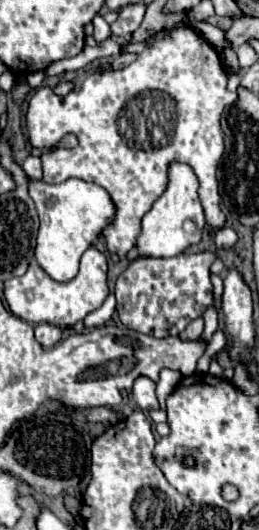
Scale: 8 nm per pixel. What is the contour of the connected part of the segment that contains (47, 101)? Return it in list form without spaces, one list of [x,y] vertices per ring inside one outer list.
[[[178,27],[178,29],[172,31],[170,37],[162,39],[162,41],[156,41],[156,43],[152,43],[150,47],[146,47],[146,49],[138,55],[138,59],[136,59],[134,63],[130,63],[128,67],[124,67],[124,69],[113,70],[109,65],[104,63],[98,65],[98,67],[94,69],[94,73],[86,77],[86,81],[82,83],[82,87],[70,91],[66,97],[54,95],[50,87],[40,87],[40,89],[34,93],[34,97],[30,99],[30,105],[28,105],[28,113],[26,113],[28,135],[30,135],[32,147],[56,149],[58,141],[60,141],[66,133],[74,133],[74,135],[78,137],[78,145],[76,145],[74,149],[56,149],[56,151],[48,151],[48,153],[44,153],[44,155],[40,157],[40,159],[42,159],[42,167],[44,167],[44,181],[46,181],[46,183],[62,183],[62,181],[66,181],[66,179],[70,179],[70,177],[76,177],[76,179],[82,179],[82,181],[98,183],[98,185],[102,185],[102,187],[110,193],[110,197],[114,199],[114,205],[116,205],[116,209],[118,209],[114,223],[102,233],[102,237],[106,239],[106,247],[108,247],[108,253],[110,253],[110,255],[118,255],[118,257],[122,259],[122,257],[126,257],[126,253],[136,245],[136,239],[138,239],[138,235],[140,235],[142,217],[152,209],[152,203],[164,193],[166,183],[168,183],[166,167],[168,167],[168,163],[174,161],[174,159],[178,159],[178,161],[182,161],[182,163],[188,163],[188,165],[194,169],[194,173],[198,175],[198,181],[200,181],[200,191],[198,191],[198,193],[200,193],[200,199],[202,199],[202,205],[204,205],[204,213],[206,213],[208,225],[210,225],[212,229],[220,229],[220,227],[224,225],[224,219],[226,219],[226,217],[220,213],[220,207],[218,207],[220,195],[218,195],[218,183],[216,183],[216,167],[218,167],[218,163],[220,163],[220,159],[222,159],[222,153],[224,153],[224,141],[222,141],[222,129],[220,129],[220,115],[222,115],[222,111],[224,111],[226,105],[230,105],[230,103],[236,101],[236,93],[226,91],[226,81],[228,81],[228,73],[226,73],[226,69],[224,69],[224,65],[222,65],[222,61],[220,61],[220,55],[214,51],[214,47],[212,47],[210,43],[206,43],[192,27]]]

